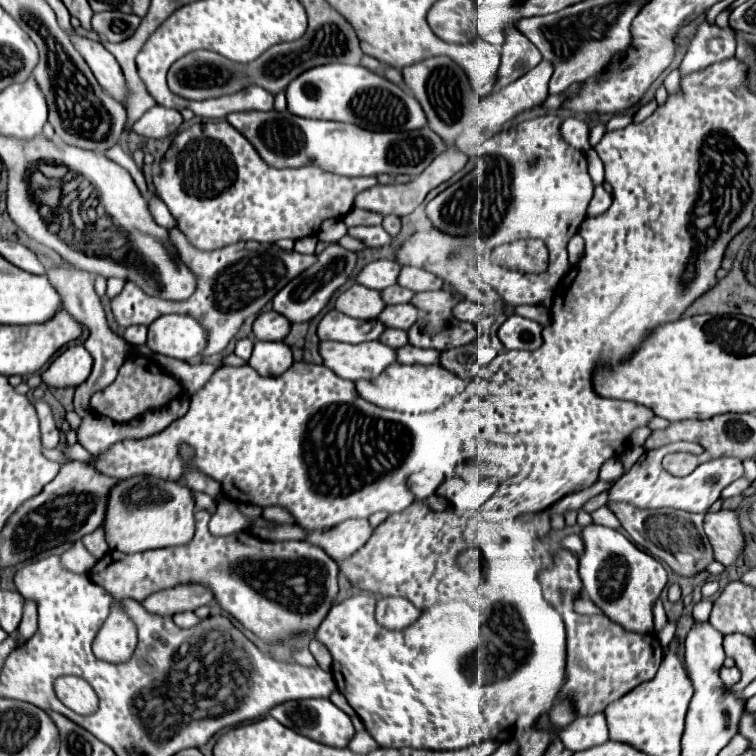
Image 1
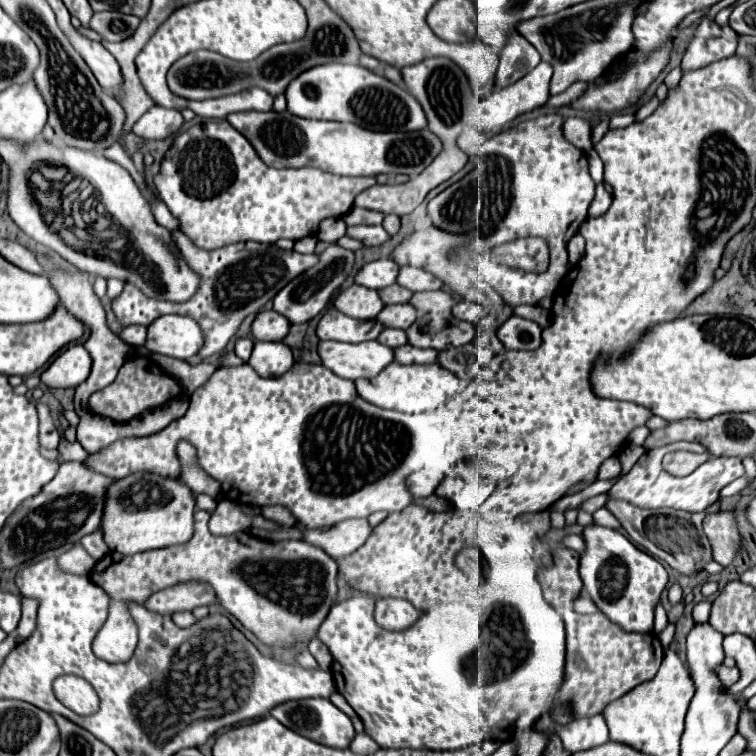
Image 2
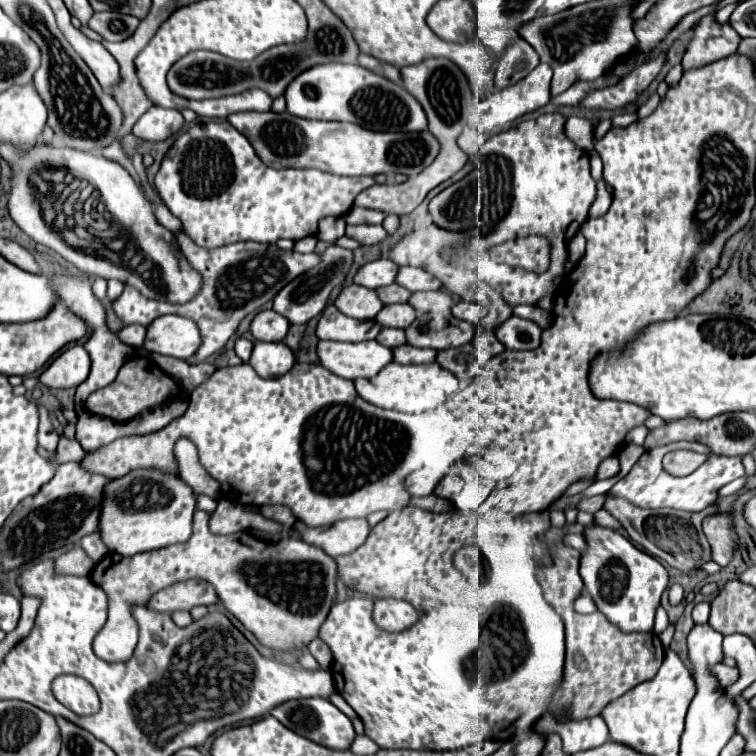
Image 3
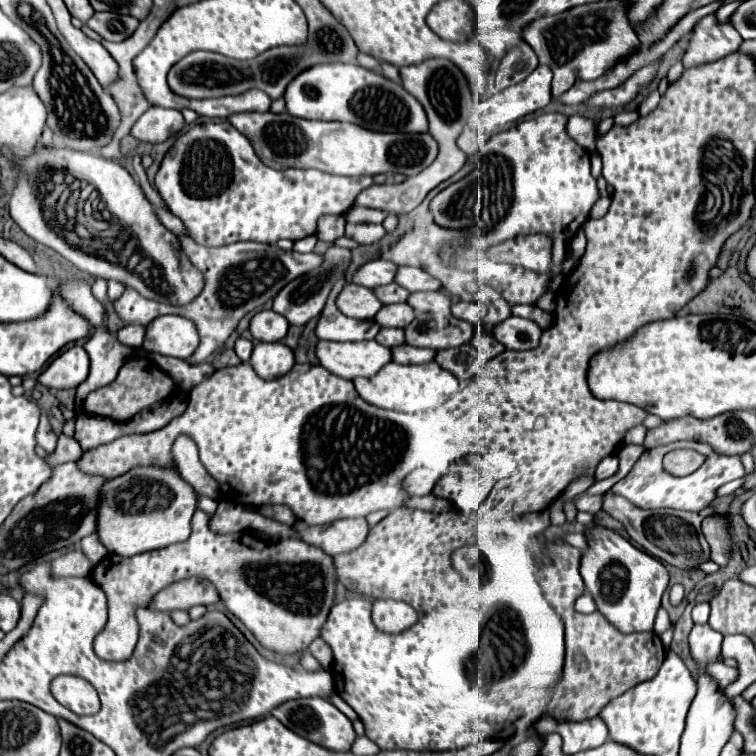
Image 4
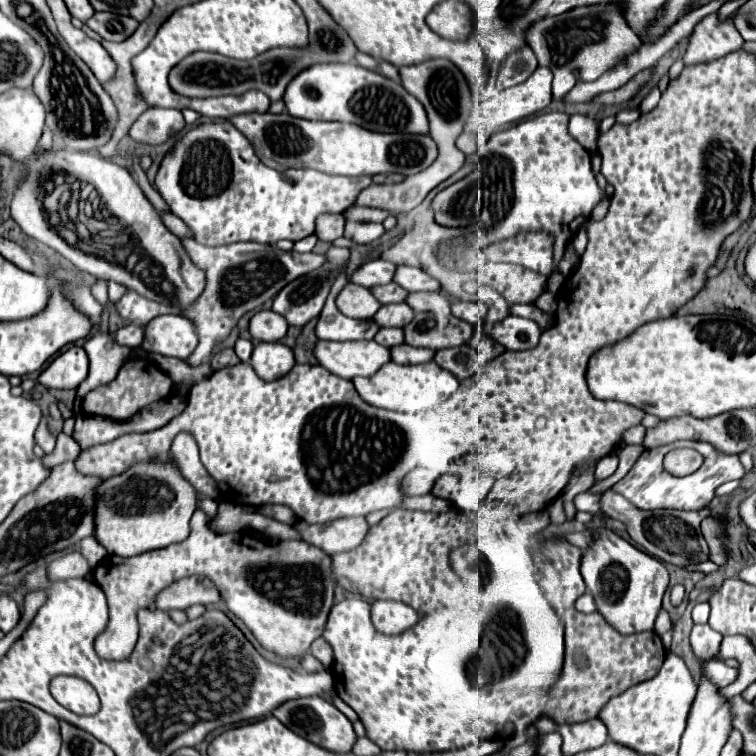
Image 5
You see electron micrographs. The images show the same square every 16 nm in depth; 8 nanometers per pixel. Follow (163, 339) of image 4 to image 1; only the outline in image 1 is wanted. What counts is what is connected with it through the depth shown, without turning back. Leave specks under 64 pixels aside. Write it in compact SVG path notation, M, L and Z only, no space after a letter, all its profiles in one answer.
M160 316L148 326L146 346L156 354L192 360L198 358L206 346L206 330L192 316Z

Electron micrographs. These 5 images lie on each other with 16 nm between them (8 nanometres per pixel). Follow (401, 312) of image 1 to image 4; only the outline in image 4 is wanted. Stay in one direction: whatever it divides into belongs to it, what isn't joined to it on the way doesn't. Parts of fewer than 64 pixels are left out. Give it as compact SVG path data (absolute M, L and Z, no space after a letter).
M402 302L402 304L388 304L388 306L382 306L378 310L378 314L374 316L374 320L380 324L380 326L392 326L392 328L406 328L412 320L414 320L414 310Z

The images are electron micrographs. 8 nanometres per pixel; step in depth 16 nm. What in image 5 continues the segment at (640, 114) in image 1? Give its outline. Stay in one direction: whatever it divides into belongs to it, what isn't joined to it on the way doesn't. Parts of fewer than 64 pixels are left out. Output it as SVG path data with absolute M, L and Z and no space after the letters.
M656 85L640 104L641 114L646 114L650 112L650 110L654 109L658 105L660 98L661 92Z

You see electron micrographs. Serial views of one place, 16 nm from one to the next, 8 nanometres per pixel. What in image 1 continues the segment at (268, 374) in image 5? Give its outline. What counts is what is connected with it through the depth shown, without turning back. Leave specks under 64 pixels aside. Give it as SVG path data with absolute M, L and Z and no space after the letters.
M256 342L248 364L262 376L284 374L292 364L292 350L284 342Z

